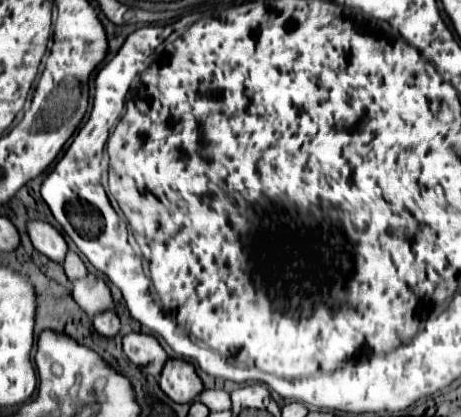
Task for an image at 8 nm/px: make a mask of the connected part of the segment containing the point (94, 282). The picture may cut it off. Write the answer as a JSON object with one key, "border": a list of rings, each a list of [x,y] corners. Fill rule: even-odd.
{"border":[[[87,274],[87,278],[83,278],[83,280],[75,280],[71,294],[73,294],[75,302],[89,316],[95,316],[95,314],[107,312],[107,310],[115,310],[109,286],[93,274]]]}

